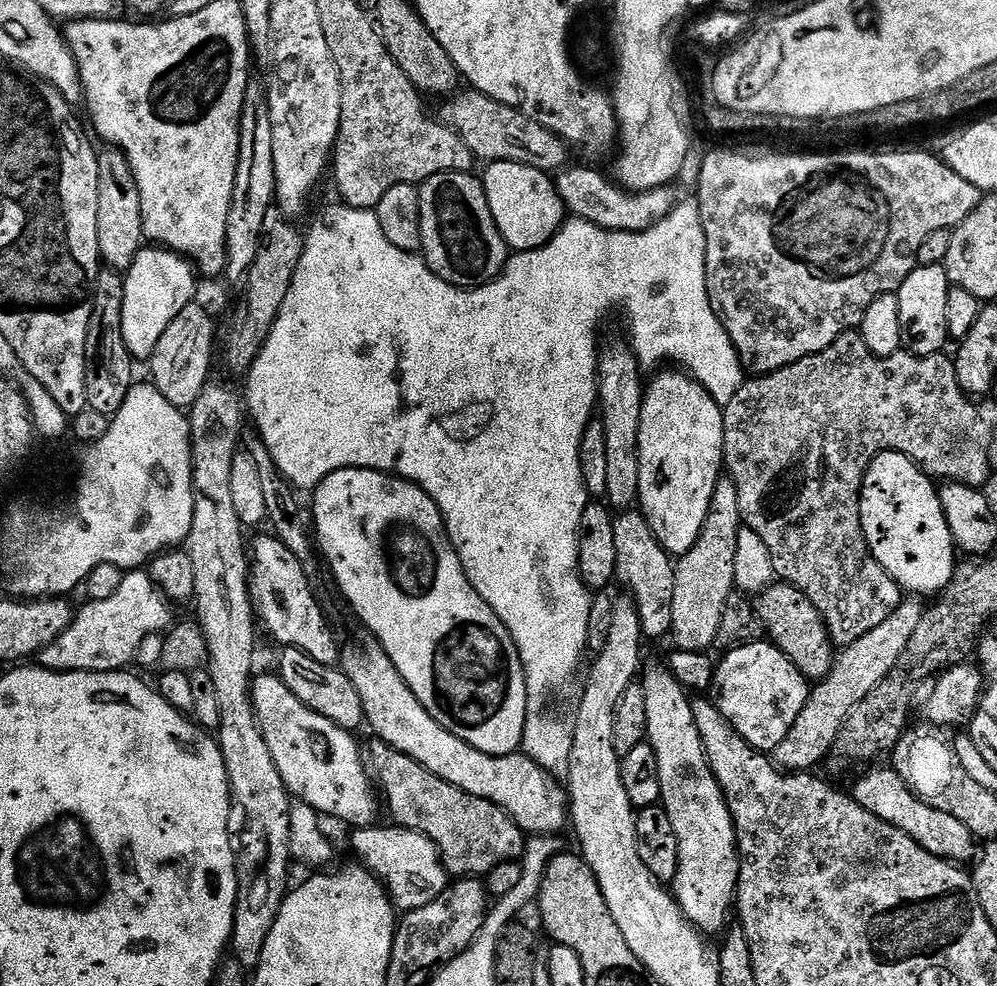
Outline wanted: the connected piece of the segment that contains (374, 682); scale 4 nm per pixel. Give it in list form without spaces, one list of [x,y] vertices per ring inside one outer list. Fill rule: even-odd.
[[[365,635],[360,648],[345,647],[342,652],[342,670],[354,682],[354,690],[358,690],[358,698],[362,698],[362,710],[367,727],[372,727],[372,736],[386,742],[394,750],[414,758],[430,774],[438,774],[450,786],[458,786],[458,790],[466,790],[466,794],[474,794],[474,798],[482,798],[494,806],[498,806],[526,834],[556,834],[559,828],[568,828],[570,809],[568,794],[558,785],[557,777],[544,771],[538,762],[519,751],[508,756],[491,756],[450,734],[446,726],[442,726],[418,702],[414,690],[398,674],[398,666],[390,662],[390,654],[380,645],[375,636]]]

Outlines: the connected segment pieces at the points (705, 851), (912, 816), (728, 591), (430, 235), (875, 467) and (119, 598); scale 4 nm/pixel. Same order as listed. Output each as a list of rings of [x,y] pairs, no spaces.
[[[652,660],[643,665],[642,683],[644,693],[646,694],[646,730],[648,731],[646,742],[654,750],[655,756],[658,757],[658,778],[662,778],[662,794],[660,795],[660,804],[666,810],[666,814],[670,814],[670,823],[674,825],[674,834],[678,838],[678,870],[676,877],[670,882],[670,891],[676,898],[676,905],[684,912],[684,917],[695,924],[701,933],[725,931],[726,925],[729,923],[728,911],[731,913],[734,908],[736,898],[736,883],[738,882],[738,874],[740,873],[740,853],[736,851],[736,827],[732,821],[730,810],[726,806],[726,798],[722,794],[722,790],[718,786],[718,782],[714,778],[714,774],[708,765],[706,758],[706,750],[702,750],[702,738],[698,738],[698,726],[694,726],[694,710],[692,709],[692,700],[688,689],[683,688],[678,682],[676,675],[672,673],[671,667],[667,663],[664,664],[660,660]]]
[[[873,767],[868,770],[873,772],[866,773],[853,788],[850,788],[850,795],[858,802],[858,806],[870,810],[870,814],[902,830],[910,838],[914,838],[914,842],[918,842],[922,850],[938,858],[949,862],[964,862],[960,860],[968,859],[971,861],[978,852],[978,840],[972,835],[971,830],[962,822],[958,822],[954,814],[942,814],[942,810],[934,810],[934,806],[926,806],[926,802],[918,799],[905,784],[904,779],[896,773],[895,767],[887,767]]]
[[[722,478],[714,486],[714,498],[702,526],[698,542],[685,556],[675,561],[674,574],[674,622],[670,640],[682,652],[709,651],[718,638],[718,626],[722,622],[722,610],[726,602],[734,595],[734,557],[738,551],[738,534],[742,527],[738,490],[731,478]]]
[[[472,172],[434,174],[419,185],[422,255],[438,278],[459,288],[496,279],[508,263],[510,249],[486,202],[483,179]]]
[[[883,452],[874,458],[874,462],[870,462],[860,491],[860,521],[873,558],[892,575],[905,593],[915,594],[920,598],[932,595],[935,597],[947,588],[956,572],[958,549],[940,505],[937,485],[928,473],[916,465],[916,461],[901,452]]]
[[[128,570],[124,573],[122,586],[111,598],[88,600],[85,608],[75,613],[72,625],[68,627],[53,644],[38,657],[39,667],[48,668],[52,672],[118,672],[129,667],[136,658],[138,646],[146,642],[146,638],[167,633],[173,627],[173,609],[169,601],[156,588],[156,583],[148,577],[147,571]]]

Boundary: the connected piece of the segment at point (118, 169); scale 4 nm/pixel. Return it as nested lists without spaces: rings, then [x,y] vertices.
[[[109,147],[99,153],[98,170],[98,250],[101,261],[111,271],[127,274],[134,266],[140,249],[145,247],[146,237],[142,226],[142,198],[138,194],[138,182],[130,162],[119,148]]]

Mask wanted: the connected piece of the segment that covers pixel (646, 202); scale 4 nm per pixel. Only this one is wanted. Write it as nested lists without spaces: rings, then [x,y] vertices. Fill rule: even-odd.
[[[569,166],[555,177],[556,189],[562,198],[565,209],[575,219],[594,222],[608,232],[645,232],[650,226],[658,226],[677,207],[675,187],[665,186],[649,192],[629,194],[611,179],[599,172],[599,167],[575,168]]]

